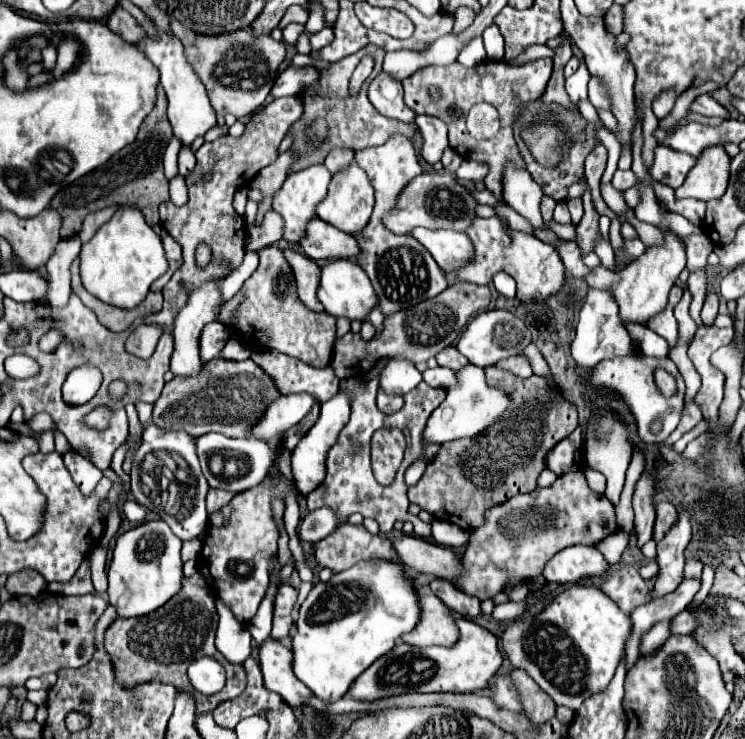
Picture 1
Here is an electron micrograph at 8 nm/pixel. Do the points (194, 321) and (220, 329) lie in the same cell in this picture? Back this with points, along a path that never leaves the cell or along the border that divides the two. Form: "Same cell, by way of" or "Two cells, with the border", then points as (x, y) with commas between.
Two cells, with the border (203, 363), (203, 360), (199, 355), (199, 339), (202, 330), (210, 322), (216, 320)

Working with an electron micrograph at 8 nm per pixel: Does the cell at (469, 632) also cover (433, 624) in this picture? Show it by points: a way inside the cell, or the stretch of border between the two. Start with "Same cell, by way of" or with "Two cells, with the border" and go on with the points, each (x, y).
Two cells, with the border (400, 640), (415, 647), (452, 646), (459, 638), (459, 630), (455, 623), (457, 617)

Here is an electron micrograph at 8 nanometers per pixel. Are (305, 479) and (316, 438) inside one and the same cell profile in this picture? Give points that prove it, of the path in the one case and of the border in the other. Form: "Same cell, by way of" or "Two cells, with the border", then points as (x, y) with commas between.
Same cell, by way of (308, 459)

